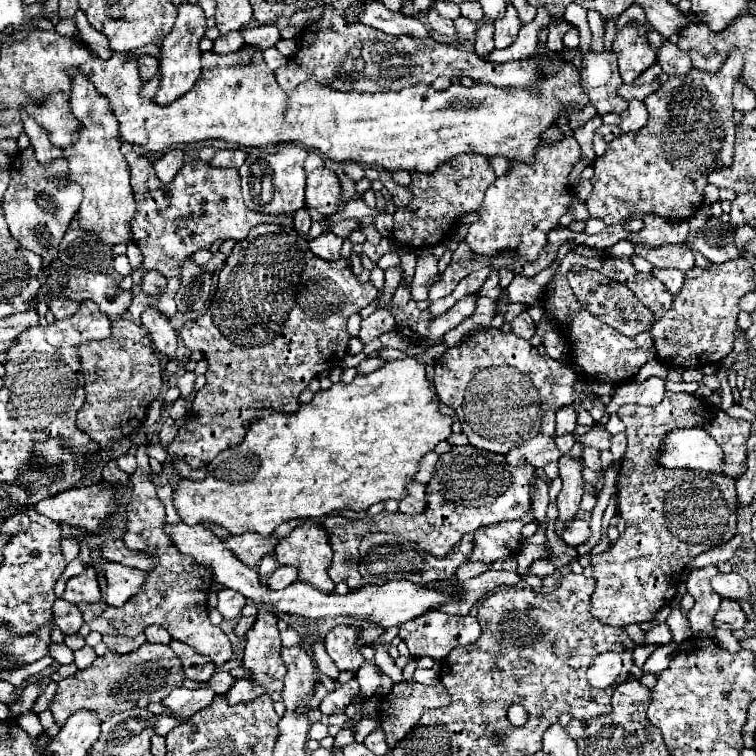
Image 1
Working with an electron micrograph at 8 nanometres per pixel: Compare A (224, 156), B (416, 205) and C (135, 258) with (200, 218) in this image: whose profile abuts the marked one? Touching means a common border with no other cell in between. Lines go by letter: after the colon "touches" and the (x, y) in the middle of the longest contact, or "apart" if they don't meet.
A: touches (222, 166)
B: apart
C: touches (140, 253)

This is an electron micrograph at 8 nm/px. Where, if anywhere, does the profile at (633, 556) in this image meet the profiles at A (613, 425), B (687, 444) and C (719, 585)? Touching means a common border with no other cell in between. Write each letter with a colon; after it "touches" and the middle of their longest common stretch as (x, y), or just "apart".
A: touches (622, 421)
B: touches (668, 434)
C: apart

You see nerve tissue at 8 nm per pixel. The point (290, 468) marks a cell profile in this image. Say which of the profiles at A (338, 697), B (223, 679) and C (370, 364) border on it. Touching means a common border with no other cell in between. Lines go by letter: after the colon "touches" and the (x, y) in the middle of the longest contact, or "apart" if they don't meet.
A: apart
B: apart
C: touches (374, 370)

